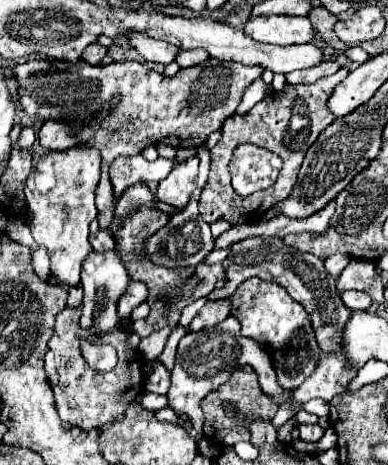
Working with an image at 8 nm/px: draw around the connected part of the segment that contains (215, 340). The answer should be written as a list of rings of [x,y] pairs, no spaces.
[[[228,316],[226,320],[222,320],[220,324],[216,324],[212,328],[204,328],[200,332],[188,332],[178,344],[176,364],[172,368],[172,384],[170,384],[170,390],[166,394],[168,406],[176,414],[186,414],[198,434],[202,432],[202,424],[204,424],[200,402],[206,398],[206,394],[214,392],[216,388],[220,388],[230,378],[232,362],[250,364],[258,374],[262,392],[268,394],[278,406],[286,404],[290,398],[288,392],[284,392],[284,388],[278,384],[272,362],[268,360],[268,356],[264,356],[264,352],[260,352],[260,344],[256,340],[244,338],[240,334],[240,322],[234,316]]]

